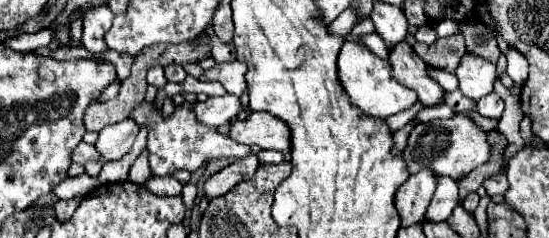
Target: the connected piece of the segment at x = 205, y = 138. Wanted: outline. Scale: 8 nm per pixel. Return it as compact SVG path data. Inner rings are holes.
M141 103L131 117L137 121L137 125L147 125L149 127L149 137L147 137L147 151L149 151L149 165L151 173L165 177L173 175L177 169L187 169L187 171L197 171L205 161L209 159L221 159L221 157L247 157L251 153L251 147L241 145L225 135L219 135L215 127L205 127L201 123L195 123L195 115L191 115L189 109L177 107L175 113L165 119L161 111L153 111L151 103Z

